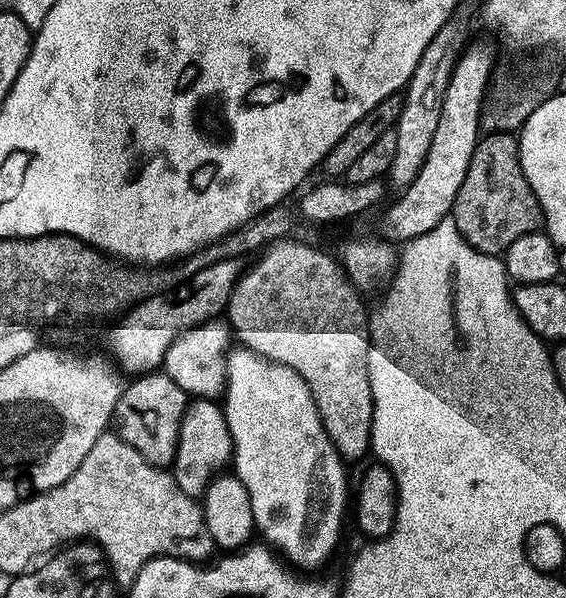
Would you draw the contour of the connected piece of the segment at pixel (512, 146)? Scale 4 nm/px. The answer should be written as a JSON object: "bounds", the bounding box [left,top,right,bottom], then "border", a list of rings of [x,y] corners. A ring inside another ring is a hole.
{"bounds":[451,130,542,256],"border":[[[490,130],[480,136],[471,157],[470,168],[467,169],[467,177],[455,196],[451,217],[463,238],[484,255],[504,256],[505,250],[515,245],[519,237],[527,237],[527,233],[542,230],[541,206],[523,173],[521,145],[516,134],[508,130]]]}

